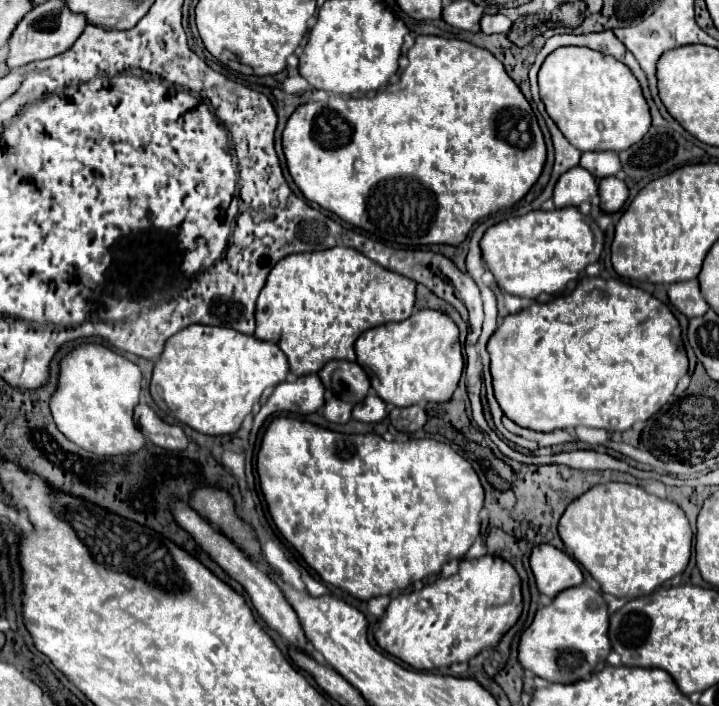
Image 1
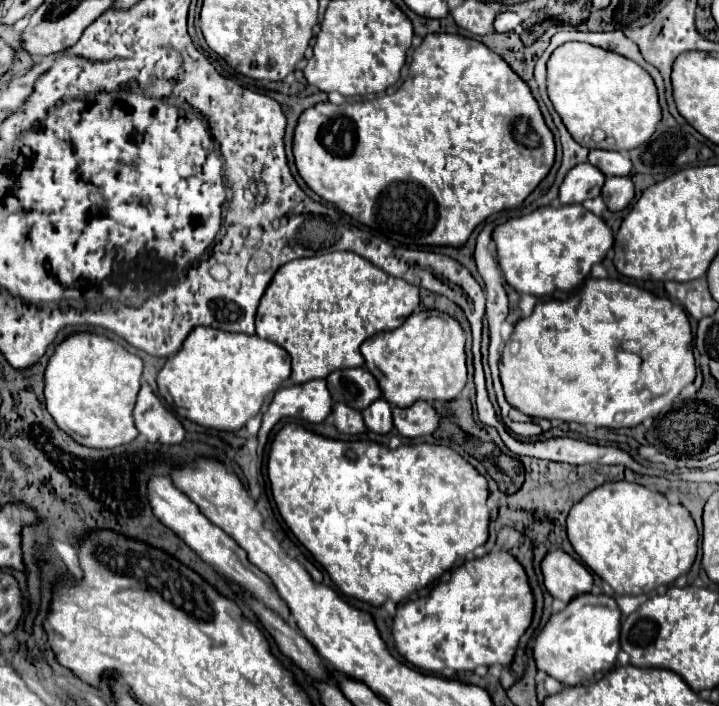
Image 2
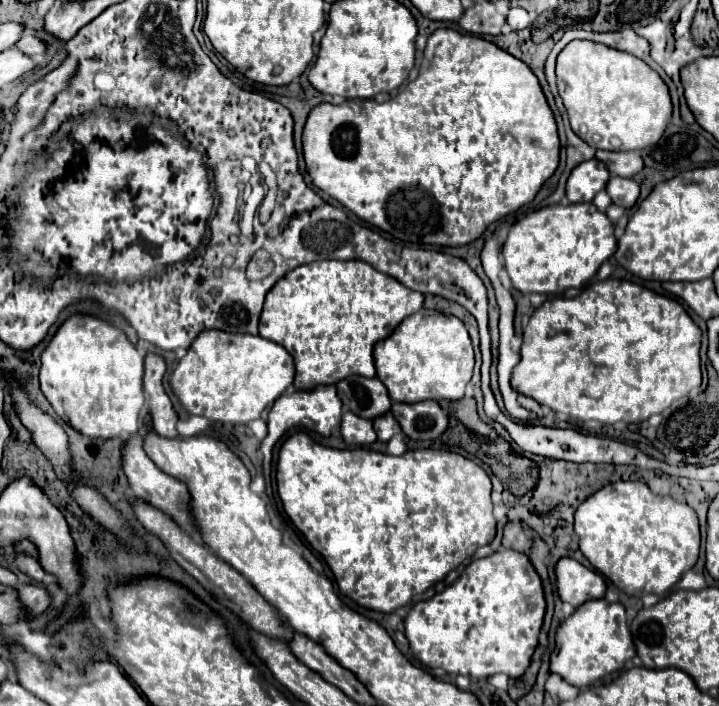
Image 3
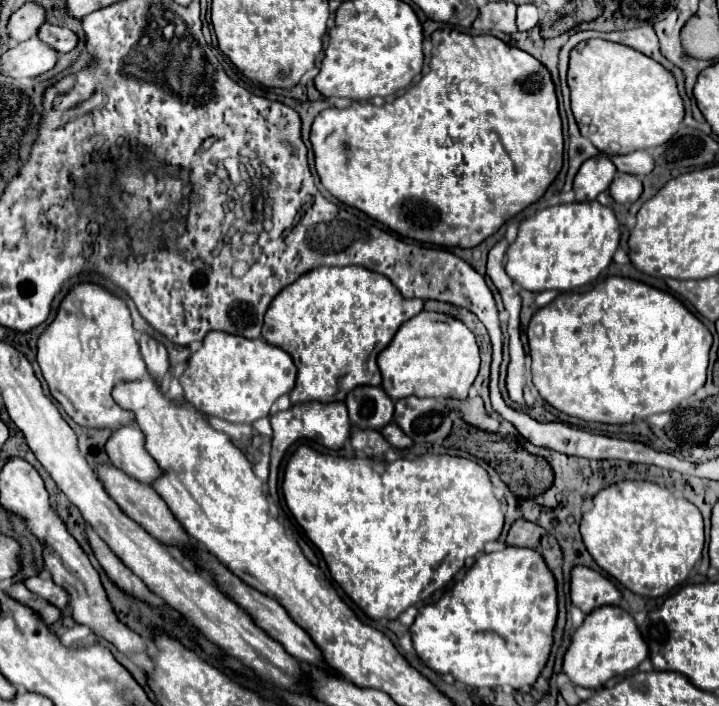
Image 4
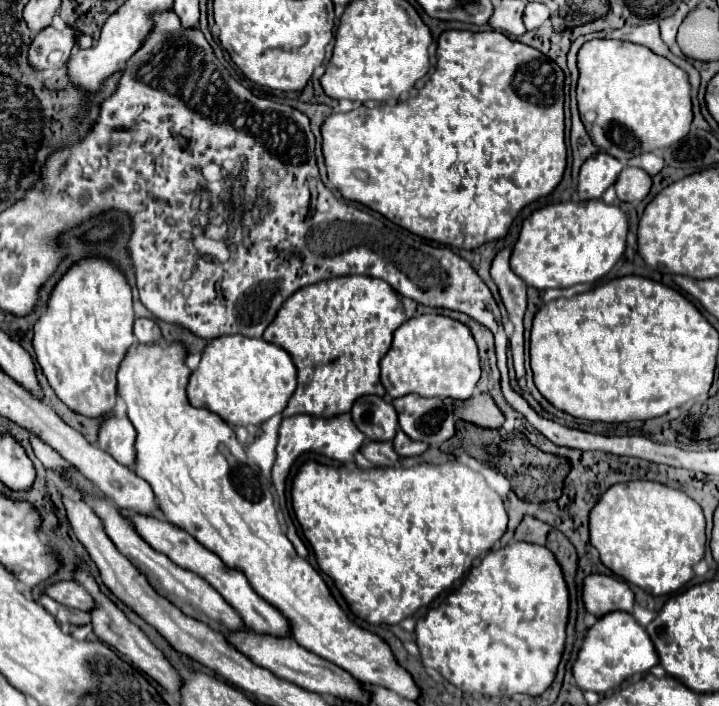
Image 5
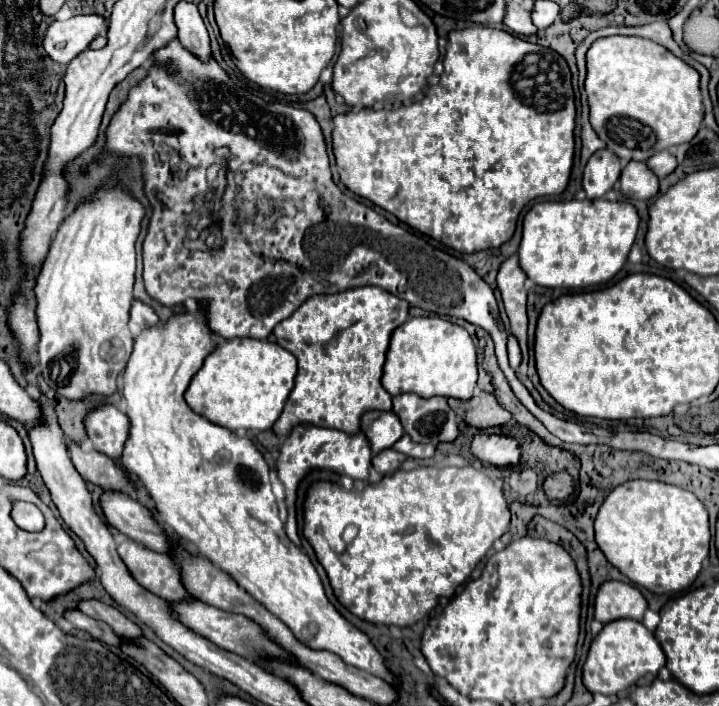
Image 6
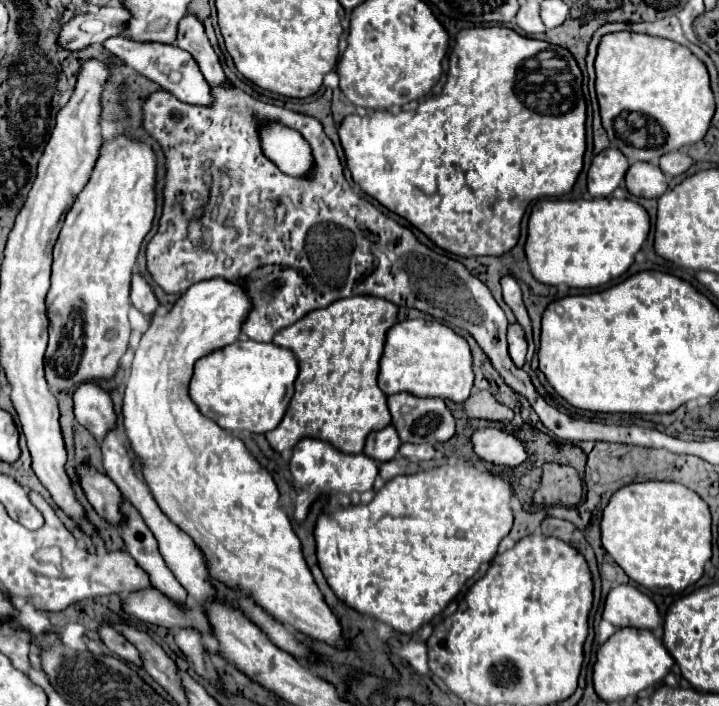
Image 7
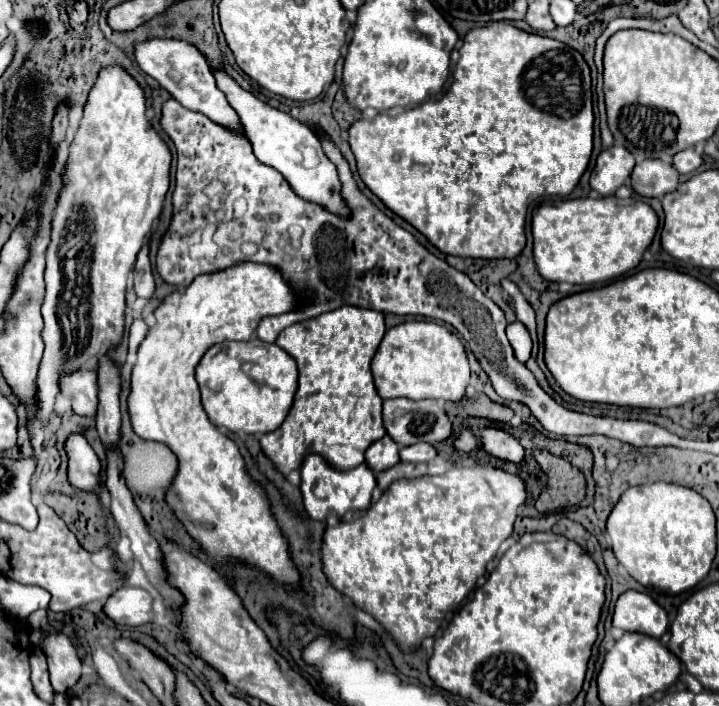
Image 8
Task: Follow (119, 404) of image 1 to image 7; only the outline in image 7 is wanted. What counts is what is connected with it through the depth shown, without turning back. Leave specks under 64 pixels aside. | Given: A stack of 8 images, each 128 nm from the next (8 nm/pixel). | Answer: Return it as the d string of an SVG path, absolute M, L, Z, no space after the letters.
M114 136L100 148L100 158L94 166L90 182L78 194L72 210L64 218L64 226L54 246L52 286L46 296L46 312L50 320L48 348L44 354L46 382L50 390L76 388L82 382L98 382L114 378L118 362L128 348L130 340L130 280L136 264L140 244L152 228L156 200L156 158L142 142L132 142L126 136Z

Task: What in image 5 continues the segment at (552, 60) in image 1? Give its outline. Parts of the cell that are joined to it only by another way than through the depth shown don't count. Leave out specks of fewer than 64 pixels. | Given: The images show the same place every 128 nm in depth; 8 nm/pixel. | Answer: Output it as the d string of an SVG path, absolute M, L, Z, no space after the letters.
M590 40L578 52L578 70L580 78L576 86L576 100L582 124L586 126L586 132L592 134L596 148L612 154L616 160L626 162L642 152L668 148L690 132L692 100L686 72L646 46L622 40Z

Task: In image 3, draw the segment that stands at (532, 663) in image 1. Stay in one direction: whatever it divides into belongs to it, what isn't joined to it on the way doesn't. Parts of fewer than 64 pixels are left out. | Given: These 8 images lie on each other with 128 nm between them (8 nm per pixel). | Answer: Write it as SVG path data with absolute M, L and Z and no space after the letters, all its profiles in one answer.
M598 598L584 602L572 616L560 622L556 630L556 648L550 654L550 672L560 674L576 688L588 688L592 682L604 678L606 674L620 670L632 656L634 646L624 606L620 602Z

